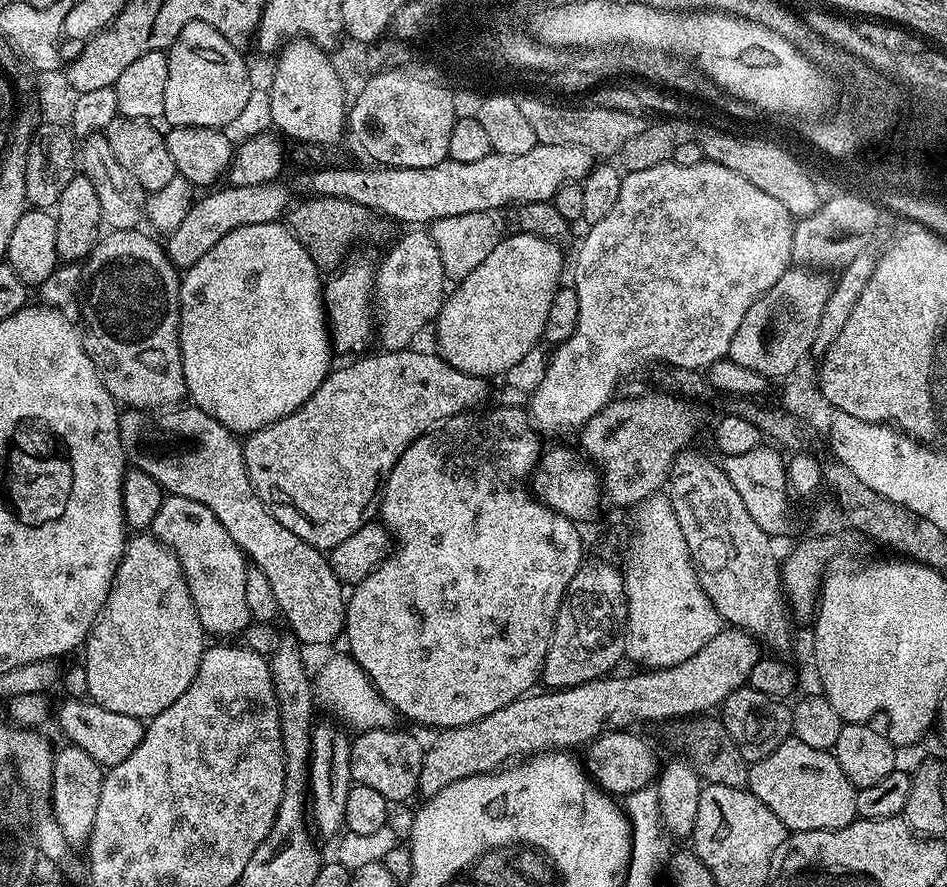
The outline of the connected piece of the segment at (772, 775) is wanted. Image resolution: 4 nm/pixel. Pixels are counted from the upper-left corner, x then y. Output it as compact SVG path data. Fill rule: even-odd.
M789 738L748 770L748 791L770 806L789 833L841 828L857 819L856 789L842 774L831 751L814 750L806 742Z

